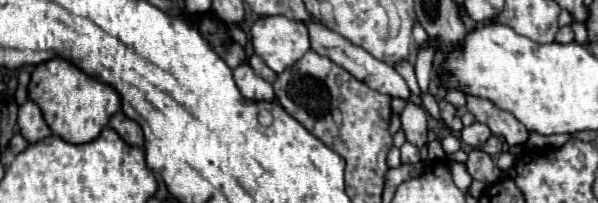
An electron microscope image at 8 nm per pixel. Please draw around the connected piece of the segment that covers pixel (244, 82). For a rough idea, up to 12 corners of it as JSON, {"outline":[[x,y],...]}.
{"outline":[[247,63],[233,69],[235,83],[249,101],[275,101],[273,85]]}

